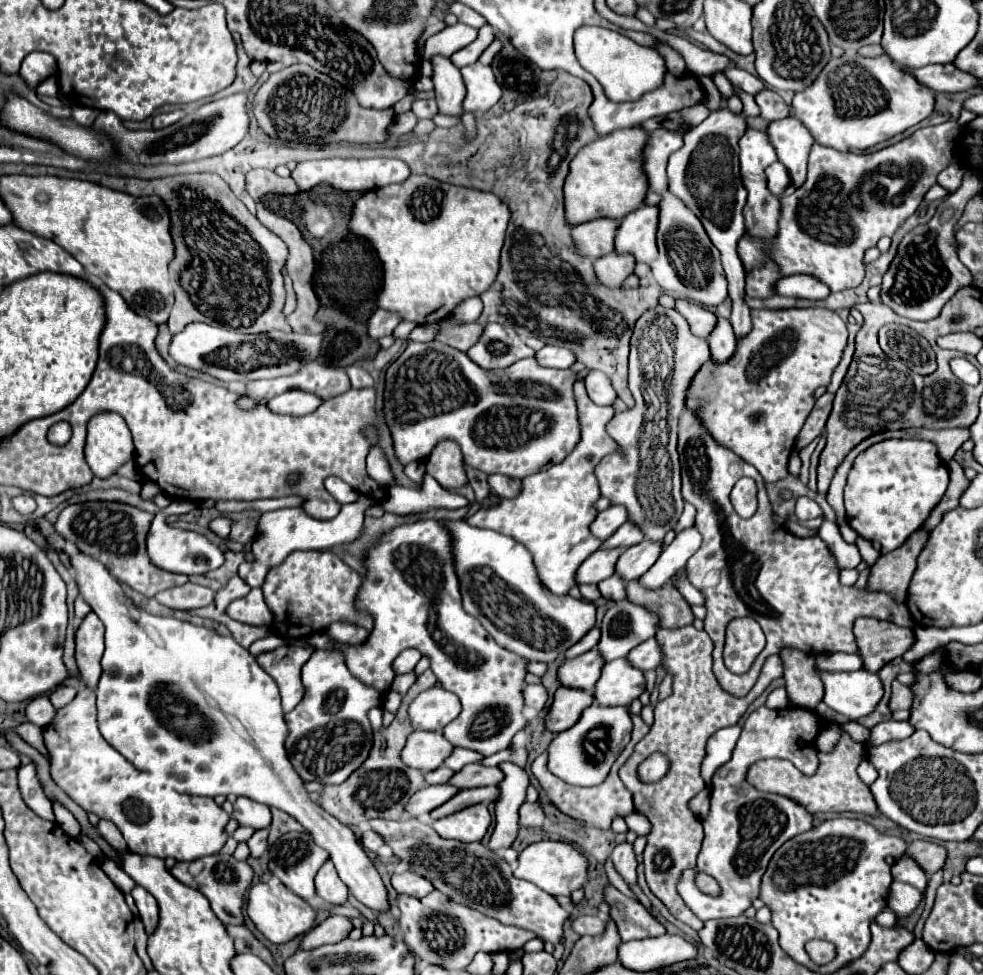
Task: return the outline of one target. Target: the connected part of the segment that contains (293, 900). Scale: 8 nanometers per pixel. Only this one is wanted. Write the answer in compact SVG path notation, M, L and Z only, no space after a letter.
M257 883L249 889L247 915L271 943L287 943L293 937L307 933L315 925L315 909L289 889L271 889L267 883Z

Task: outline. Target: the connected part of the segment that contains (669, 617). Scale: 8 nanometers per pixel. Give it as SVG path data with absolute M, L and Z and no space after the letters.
M629 581L627 599L637 605L645 605L645 609L653 609L659 615L661 621L659 627L671 627L671 629L685 627L691 625L695 619L689 603L681 597L681 593L671 583L667 583L659 591L649 591L643 589L637 581Z

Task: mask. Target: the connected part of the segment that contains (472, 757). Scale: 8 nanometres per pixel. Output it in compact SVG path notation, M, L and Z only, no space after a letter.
M455 747L455 749L451 751L451 757L447 757L443 765L449 767L449 769L459 771L459 769L463 769L465 765L475 763L475 761L481 761L481 759L483 759L481 753L475 753L475 751L471 751L471 749L463 749L463 747Z

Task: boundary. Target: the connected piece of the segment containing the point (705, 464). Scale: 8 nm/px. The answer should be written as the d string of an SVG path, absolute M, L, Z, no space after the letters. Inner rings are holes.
M683 411L679 417L679 457L681 457L681 477L683 477L683 499L691 503L697 509L695 517L695 527L703 537L703 543L699 551L687 561L687 579L691 581L693 587L697 587L701 593L705 593L705 607L707 607L707 617L705 617L705 631L715 643L713 651L713 673L719 681L719 685L735 695L743 697L749 693L749 689L755 685L757 675L761 671L761 665L765 657L779 653L781 647L797 647L807 653L831 653L831 651L845 651L845 653L857 653L855 637L853 637L853 621L859 617L875 617L875 619L885 619L893 621L903 627L913 627L913 619L907 611L905 603L895 603L887 593L873 593L867 589L855 589L855 587L843 587L839 583L839 569L835 567L835 559L829 553L827 545L821 541L819 535L815 537L793 537L785 527L779 527L773 523L771 515L771 503L765 493L765 481L757 473L753 465L743 461L739 455L735 455L731 449L725 449L717 445L711 435L705 431L705 427L699 423L695 413ZM741 477L751 477L757 483L757 499L759 499L759 509L751 519L741 519L729 501L729 493L733 485ZM735 617L751 617L755 619L765 637L767 645L751 665L747 673L735 675L723 665L723 645L725 645L725 627L731 619Z

